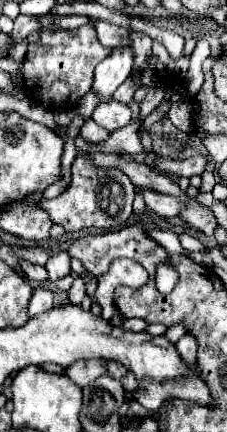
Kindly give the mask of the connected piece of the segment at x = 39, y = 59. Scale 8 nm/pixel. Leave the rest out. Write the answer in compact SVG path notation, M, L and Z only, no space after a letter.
M92 23L80 29L47 31L41 30L40 41L28 45L26 59L22 63L22 81L28 95L42 101L48 109L74 107L92 87L94 67L112 53L112 47L104 47Z

